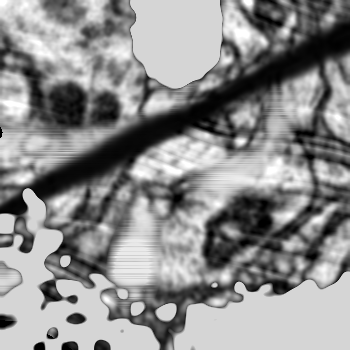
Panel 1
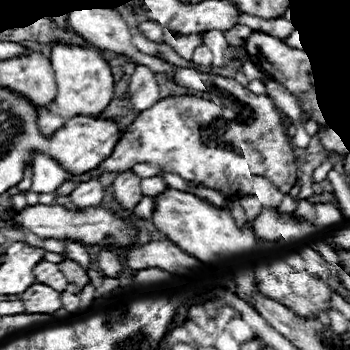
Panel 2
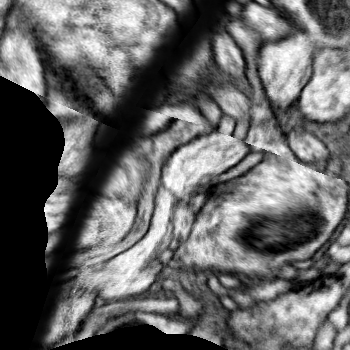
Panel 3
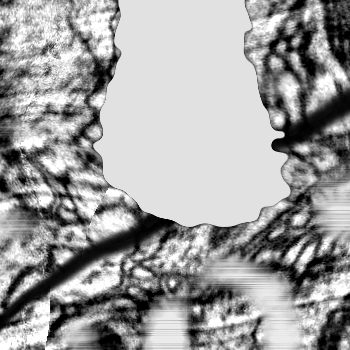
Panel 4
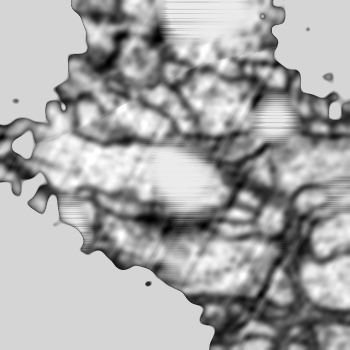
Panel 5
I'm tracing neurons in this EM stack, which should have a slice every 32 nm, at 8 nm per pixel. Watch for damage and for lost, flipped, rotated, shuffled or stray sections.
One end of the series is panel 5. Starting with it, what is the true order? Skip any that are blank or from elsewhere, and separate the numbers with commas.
5, 4, 3, 2, 1

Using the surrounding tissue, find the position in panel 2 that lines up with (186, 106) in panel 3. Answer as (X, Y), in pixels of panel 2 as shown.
(158, 222)

